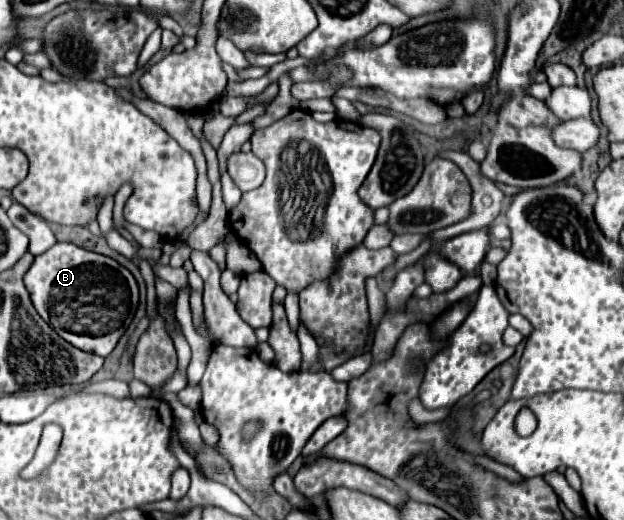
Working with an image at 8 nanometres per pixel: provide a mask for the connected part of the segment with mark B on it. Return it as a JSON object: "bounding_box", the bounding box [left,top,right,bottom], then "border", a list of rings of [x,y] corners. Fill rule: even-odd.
{"bounding_box":[24,243,138,357],"border":[[[56,243],[38,255],[24,283],[38,315],[62,339],[100,357],[110,355],[138,309],[138,283],[132,273],[118,261],[74,243]]]}

